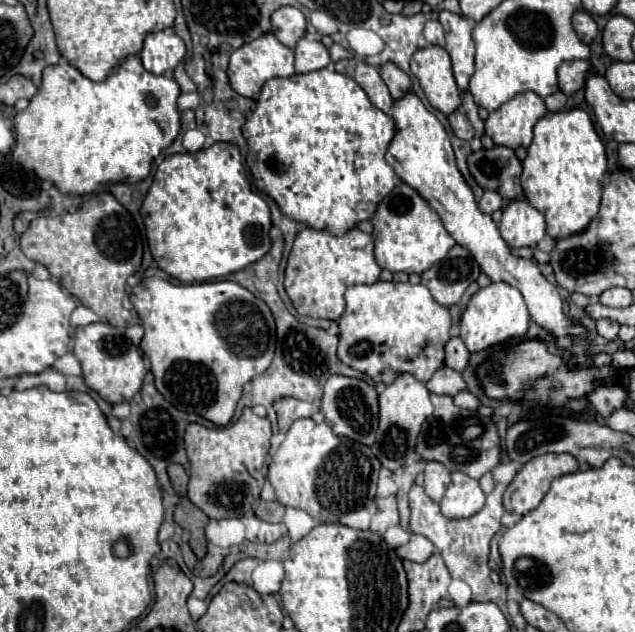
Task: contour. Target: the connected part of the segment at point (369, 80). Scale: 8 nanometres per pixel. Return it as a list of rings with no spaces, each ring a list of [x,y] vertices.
[[[353,58],[353,60],[339,60],[335,64],[335,70],[341,72],[341,74],[345,74],[345,76],[349,76],[349,70],[351,70],[351,78],[367,92],[369,100],[379,110],[391,112],[393,98],[389,96],[389,90],[387,90],[387,86],[385,86],[385,82],[383,82],[383,78],[381,78],[381,74],[379,74],[377,68],[369,66],[363,60]]]

